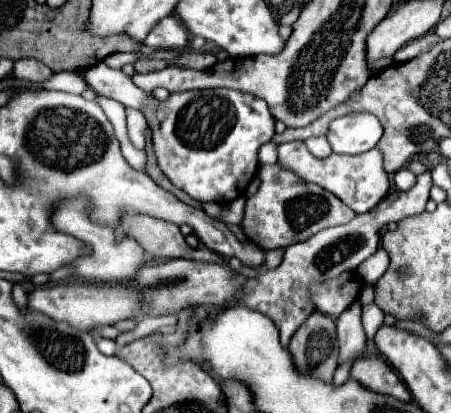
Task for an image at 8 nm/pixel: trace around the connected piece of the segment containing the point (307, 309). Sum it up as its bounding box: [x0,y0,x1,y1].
[239,172,433,346]

